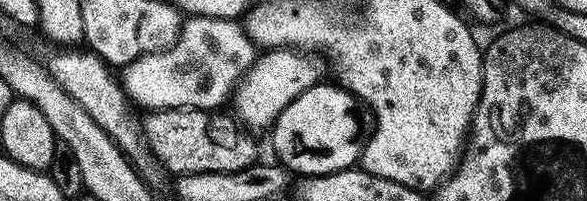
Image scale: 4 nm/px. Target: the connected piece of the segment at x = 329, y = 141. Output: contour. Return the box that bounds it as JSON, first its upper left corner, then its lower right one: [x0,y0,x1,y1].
[269,84,364,176]

